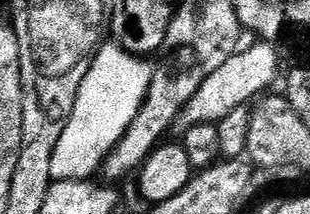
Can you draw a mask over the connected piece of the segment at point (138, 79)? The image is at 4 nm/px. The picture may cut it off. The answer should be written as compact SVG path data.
M107 44L102 47L80 88L74 115L64 128L64 136L60 136L60 144L56 144L52 160L55 179L90 180L101 171L102 163L128 132L146 103L156 75L155 68L146 62L149 61L145 57L130 54L121 45Z

